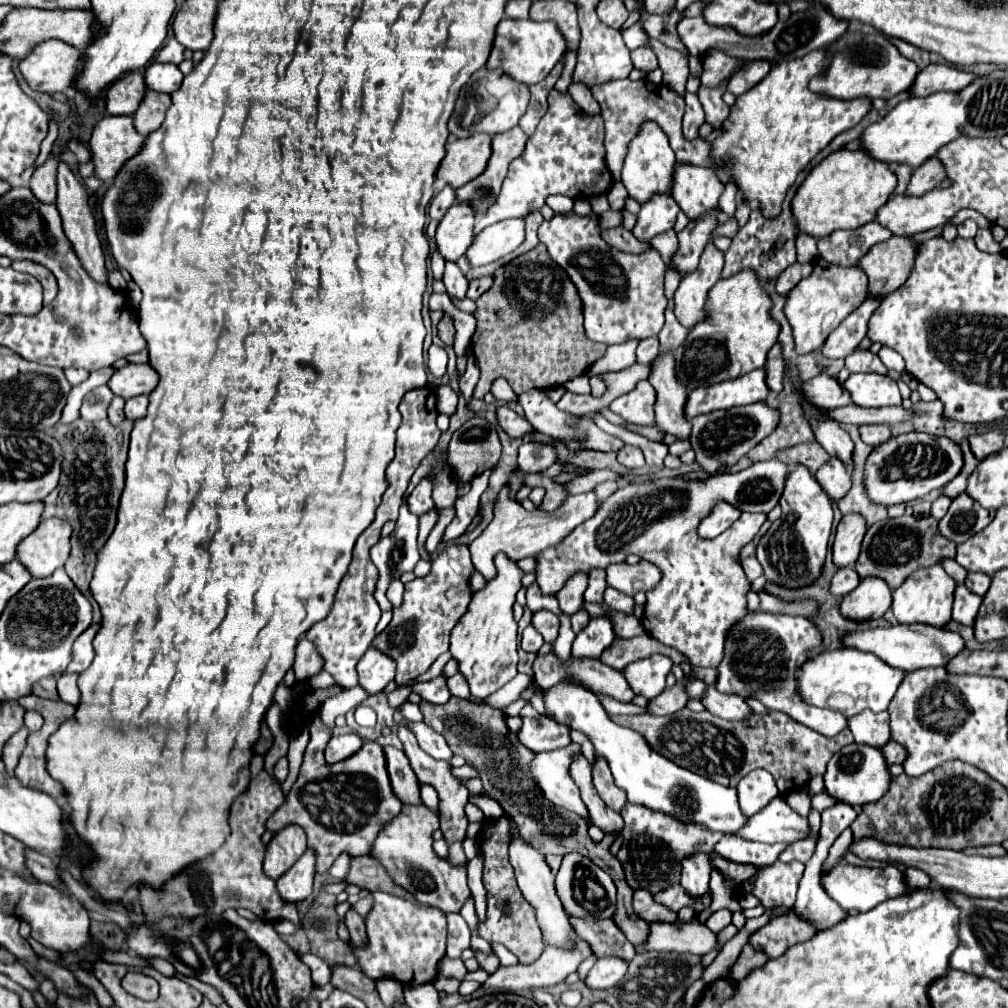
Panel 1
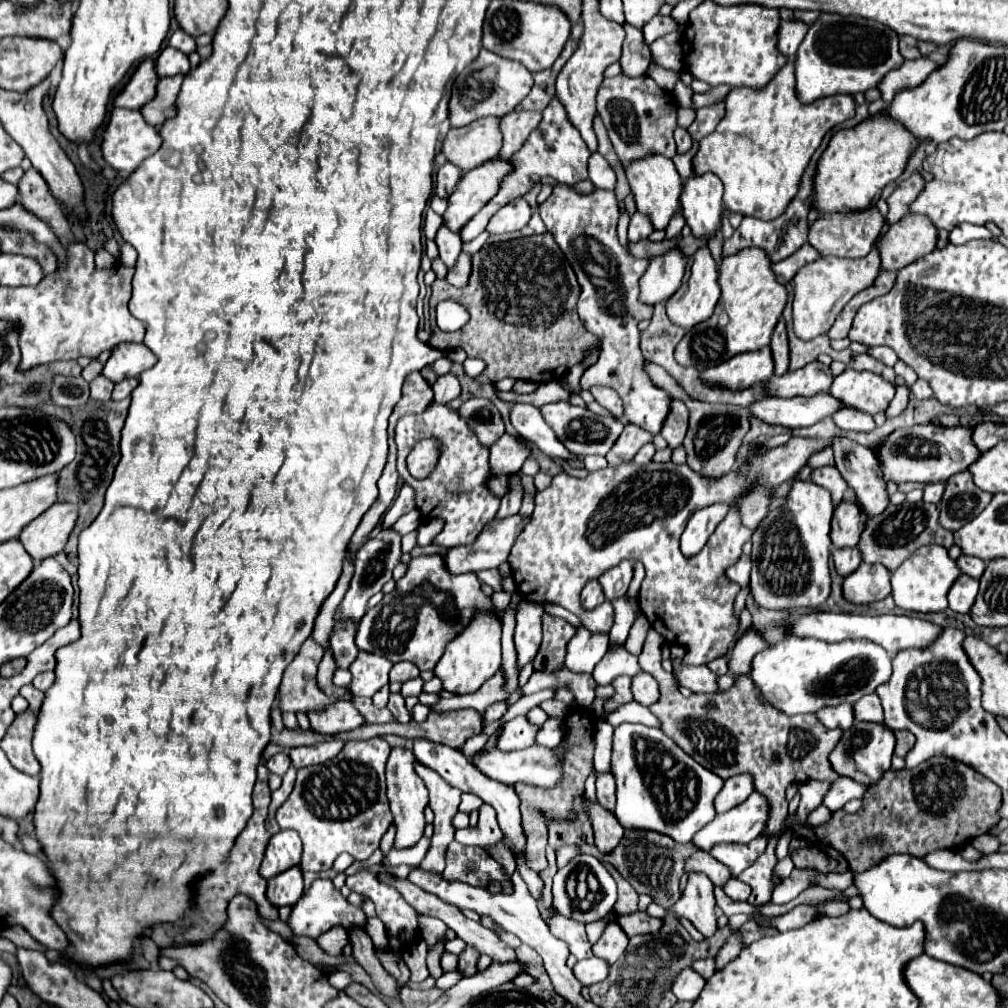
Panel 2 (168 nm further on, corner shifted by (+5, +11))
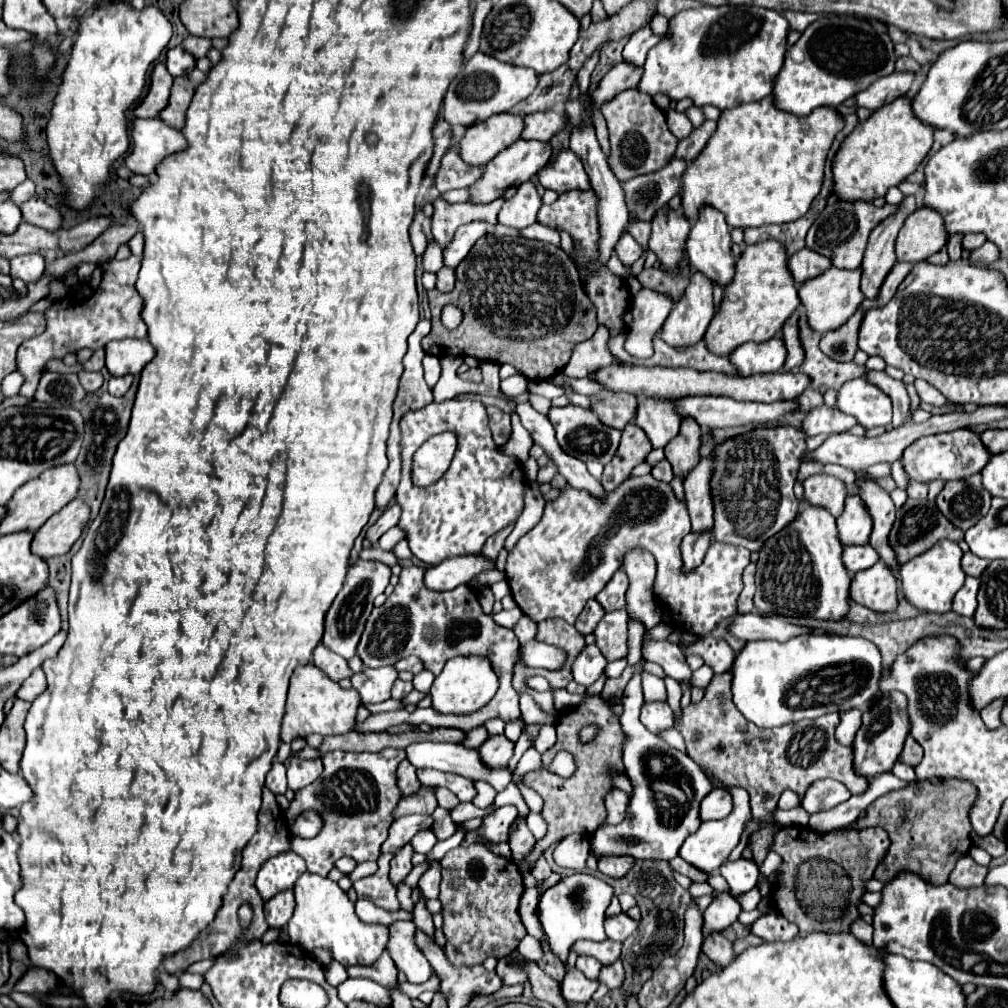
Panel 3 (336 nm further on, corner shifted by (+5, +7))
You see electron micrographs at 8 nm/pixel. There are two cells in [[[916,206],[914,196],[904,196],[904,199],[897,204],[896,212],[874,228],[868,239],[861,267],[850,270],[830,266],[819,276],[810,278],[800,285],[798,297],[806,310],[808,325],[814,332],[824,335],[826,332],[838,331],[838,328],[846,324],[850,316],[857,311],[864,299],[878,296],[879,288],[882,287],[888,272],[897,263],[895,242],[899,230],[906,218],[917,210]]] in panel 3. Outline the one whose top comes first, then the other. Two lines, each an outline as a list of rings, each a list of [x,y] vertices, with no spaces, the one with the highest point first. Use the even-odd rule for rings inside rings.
[[[904,196],[897,204],[896,212],[882,220],[871,232],[861,264],[863,270],[861,290],[865,299],[878,296],[879,288],[882,287],[888,272],[897,263],[896,238],[906,218],[917,210],[916,206],[914,196]]]
[[[830,266],[825,272],[800,285],[798,297],[804,306],[808,325],[814,332],[820,335],[830,331],[838,331],[838,328],[846,324],[861,302],[865,299],[861,290],[862,267],[856,269],[840,269]]]

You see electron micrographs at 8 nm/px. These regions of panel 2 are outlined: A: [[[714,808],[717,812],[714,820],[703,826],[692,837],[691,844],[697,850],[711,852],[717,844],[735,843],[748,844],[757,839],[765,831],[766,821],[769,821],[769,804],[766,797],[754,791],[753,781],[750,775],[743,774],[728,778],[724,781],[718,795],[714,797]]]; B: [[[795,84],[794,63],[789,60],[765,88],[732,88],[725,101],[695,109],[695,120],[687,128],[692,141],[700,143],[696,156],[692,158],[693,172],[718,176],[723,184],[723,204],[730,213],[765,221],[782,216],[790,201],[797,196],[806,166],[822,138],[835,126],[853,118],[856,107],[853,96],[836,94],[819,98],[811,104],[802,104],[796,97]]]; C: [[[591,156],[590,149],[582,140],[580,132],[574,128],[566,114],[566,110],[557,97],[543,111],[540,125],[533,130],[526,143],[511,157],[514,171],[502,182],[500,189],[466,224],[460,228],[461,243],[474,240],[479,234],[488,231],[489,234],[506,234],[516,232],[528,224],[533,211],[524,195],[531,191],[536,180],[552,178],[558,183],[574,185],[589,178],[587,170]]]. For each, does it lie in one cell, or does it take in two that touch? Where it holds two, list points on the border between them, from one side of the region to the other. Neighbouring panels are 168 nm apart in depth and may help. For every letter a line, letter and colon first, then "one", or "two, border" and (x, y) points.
A: two, border (754, 791), (735, 806), (717, 814)
B: two, border (725, 101), (723, 116), (714, 129), (699, 142)
C: two, border (523, 197), (510, 199), (488, 221), (486, 230)

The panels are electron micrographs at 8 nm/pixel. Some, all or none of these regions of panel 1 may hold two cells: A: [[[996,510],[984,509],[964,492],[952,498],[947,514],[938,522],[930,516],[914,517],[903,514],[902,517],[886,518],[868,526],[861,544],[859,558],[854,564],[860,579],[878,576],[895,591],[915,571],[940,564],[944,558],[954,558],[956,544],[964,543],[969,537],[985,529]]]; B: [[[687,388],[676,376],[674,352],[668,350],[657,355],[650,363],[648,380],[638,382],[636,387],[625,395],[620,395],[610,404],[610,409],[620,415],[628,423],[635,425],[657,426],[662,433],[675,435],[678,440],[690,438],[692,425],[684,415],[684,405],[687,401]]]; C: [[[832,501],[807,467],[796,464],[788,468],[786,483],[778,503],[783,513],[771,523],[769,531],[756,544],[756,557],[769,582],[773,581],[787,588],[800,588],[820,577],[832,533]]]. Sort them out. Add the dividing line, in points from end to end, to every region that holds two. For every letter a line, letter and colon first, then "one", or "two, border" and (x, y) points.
A: two, border (938, 522), (938, 531), (955, 544)
B: two, border (648, 380), (655, 391), (653, 403), (655, 423)
C: one

